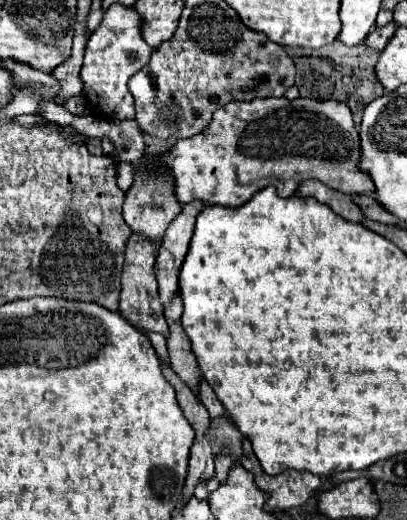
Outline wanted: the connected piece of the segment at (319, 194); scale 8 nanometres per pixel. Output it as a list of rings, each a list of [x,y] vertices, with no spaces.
[[[306,180],[296,190],[296,196],[312,196],[318,202],[330,206],[332,212],[336,212],[338,216],[342,216],[350,222],[360,222],[360,218],[362,218],[362,210],[356,208],[356,204],[350,200],[348,194],[336,192],[324,184],[320,184],[320,180]]]

